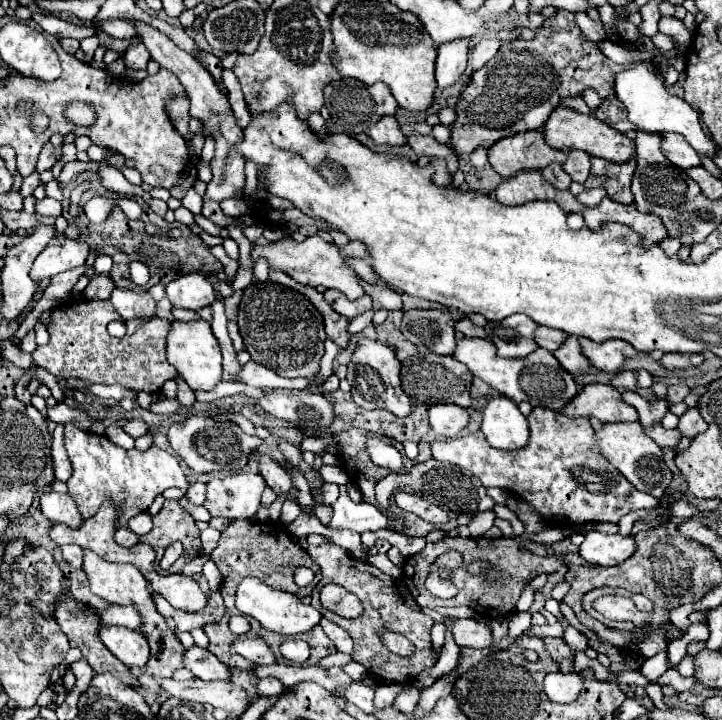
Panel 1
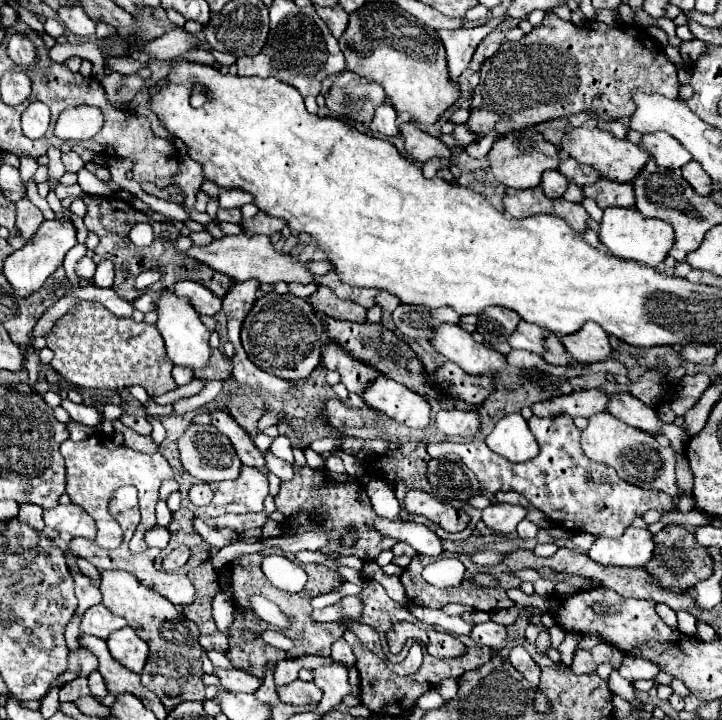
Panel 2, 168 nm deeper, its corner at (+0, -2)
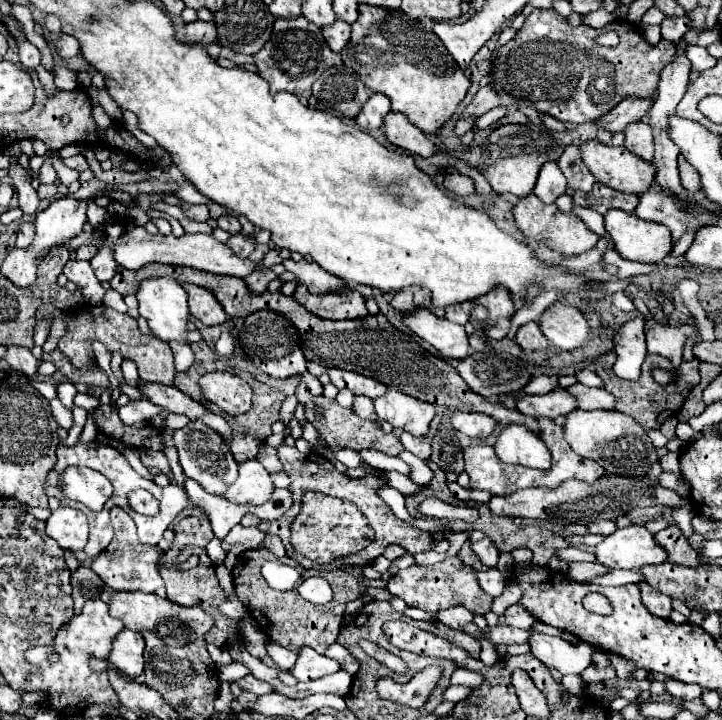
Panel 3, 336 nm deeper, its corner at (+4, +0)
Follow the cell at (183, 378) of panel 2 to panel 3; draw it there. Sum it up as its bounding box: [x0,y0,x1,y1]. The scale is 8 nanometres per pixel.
[170,342,194,372]

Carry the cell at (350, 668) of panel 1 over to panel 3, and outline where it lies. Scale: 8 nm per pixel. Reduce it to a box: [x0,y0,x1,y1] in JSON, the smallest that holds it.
[266,642,298,670]

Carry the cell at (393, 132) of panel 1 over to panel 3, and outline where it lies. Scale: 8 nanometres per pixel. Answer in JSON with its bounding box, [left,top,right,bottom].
[356,94,390,130]

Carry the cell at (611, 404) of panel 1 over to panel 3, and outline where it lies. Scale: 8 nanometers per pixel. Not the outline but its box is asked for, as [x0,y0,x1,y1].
[516,388,578,418]

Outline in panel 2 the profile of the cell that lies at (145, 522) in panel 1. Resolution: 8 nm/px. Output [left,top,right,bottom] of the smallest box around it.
[146,526,170,548]

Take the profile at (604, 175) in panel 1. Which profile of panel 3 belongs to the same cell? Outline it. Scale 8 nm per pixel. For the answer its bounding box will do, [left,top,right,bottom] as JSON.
[588,182,638,214]

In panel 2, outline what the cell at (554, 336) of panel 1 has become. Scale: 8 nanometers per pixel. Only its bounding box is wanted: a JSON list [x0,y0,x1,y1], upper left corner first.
[508,320,544,354]

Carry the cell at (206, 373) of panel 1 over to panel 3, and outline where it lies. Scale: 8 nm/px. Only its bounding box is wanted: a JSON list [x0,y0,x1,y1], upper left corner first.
[136,278,188,342]

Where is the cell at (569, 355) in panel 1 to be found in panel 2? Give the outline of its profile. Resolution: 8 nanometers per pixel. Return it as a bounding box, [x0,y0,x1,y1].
[542,332,568,366]

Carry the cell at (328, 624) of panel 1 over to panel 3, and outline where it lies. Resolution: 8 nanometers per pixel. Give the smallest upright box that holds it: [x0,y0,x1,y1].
[324,644,358,676]

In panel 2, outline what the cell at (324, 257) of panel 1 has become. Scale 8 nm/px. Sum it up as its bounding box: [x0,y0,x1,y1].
[186,234,312,284]

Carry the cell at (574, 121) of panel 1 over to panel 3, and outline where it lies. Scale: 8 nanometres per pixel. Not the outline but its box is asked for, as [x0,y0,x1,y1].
[580,140,656,194]

